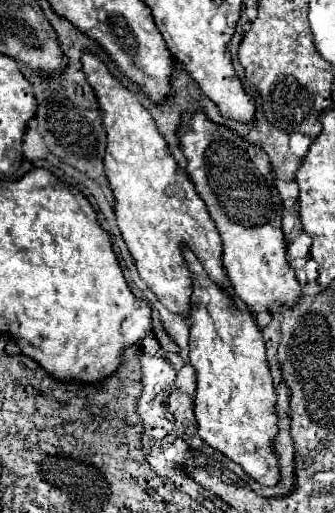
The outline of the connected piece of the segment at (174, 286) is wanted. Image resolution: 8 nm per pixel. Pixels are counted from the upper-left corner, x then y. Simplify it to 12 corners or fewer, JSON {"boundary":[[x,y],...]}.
{"boundary":[[81,61],[139,277],[189,317],[183,247],[231,293],[221,235],[139,99]]}

